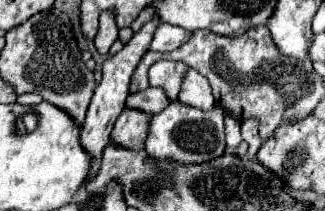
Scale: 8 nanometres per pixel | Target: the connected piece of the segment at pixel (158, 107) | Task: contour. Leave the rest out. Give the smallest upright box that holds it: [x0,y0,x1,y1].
[127,86,171,114]

